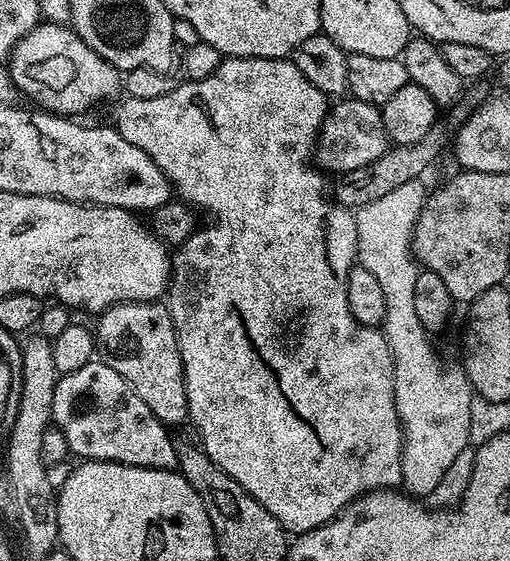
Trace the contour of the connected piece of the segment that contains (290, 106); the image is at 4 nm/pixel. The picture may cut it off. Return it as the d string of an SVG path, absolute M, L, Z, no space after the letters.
M224 57L219 63L217 72L213 72L213 76L205 76L205 80L197 80L196 82L190 80L180 81L171 91L165 95L157 96L156 99L135 99L127 96L123 100L124 102L119 106L119 122L117 121L119 134L125 136L125 140L129 140L129 144L137 144L137 148L141 148L141 152L145 152L151 157L153 164L157 164L157 168L161 168L161 172L165 172L165 176L172 184L174 193L182 201L190 204L192 207L198 208L200 211L202 211L201 209L208 210L211 213L212 220L215 221L209 223L208 226L200 225L195 233L189 236L189 240L182 242L174 251L171 281L165 295L165 305L167 311L171 313L171 319L177 332L177 344L181 352L181 364L183 365L183 375L185 376L185 396L187 397L187 416L190 425L195 425L195 430L199 433L199 438L197 438L198 445L208 454L209 459L213 460L213 463L218 468L221 468L222 472L228 473L233 480L241 484L249 496L253 496L253 499L257 500L258 504L263 505L266 510L272 513L272 516L280 522L285 531L295 536L306 534L308 530L323 526L326 522L338 516L349 503L354 502L357 498L362 498L364 494L370 494L373 490L390 490L398 487L403 480L401 476L403 429L399 423L397 404L393 396L393 356L389 352L389 344L385 340L382 329L373 326L362 326L353 316L351 305L349 304L347 285L349 284L351 269L357 264L359 256L357 252L357 224L355 223L355 216L348 207L342 206L341 203L335 201L334 197L329 196L329 182L327 186L326 180L322 178L324 175L316 169L312 162L315 153L315 144L319 140L319 129L323 127L323 120L327 117L327 111L329 109L328 95L322 94L317 88L313 88L313 84L309 84L309 80L305 80L305 76L301 76L301 68L297 68L297 64L291 61L290 57Z

